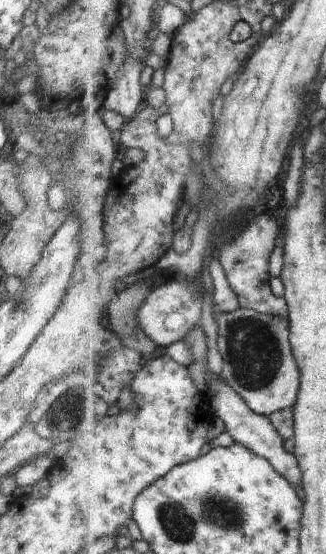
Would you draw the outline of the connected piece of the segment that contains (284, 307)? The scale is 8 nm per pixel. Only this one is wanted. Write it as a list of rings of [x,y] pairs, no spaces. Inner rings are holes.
[[[267,214],[257,216],[247,226],[240,230],[236,237],[221,246],[222,263],[228,274],[229,282],[239,295],[242,308],[255,309],[262,313],[274,315],[289,315],[288,300],[278,297],[271,290],[271,256],[277,248],[277,240],[282,233],[279,222]]]

